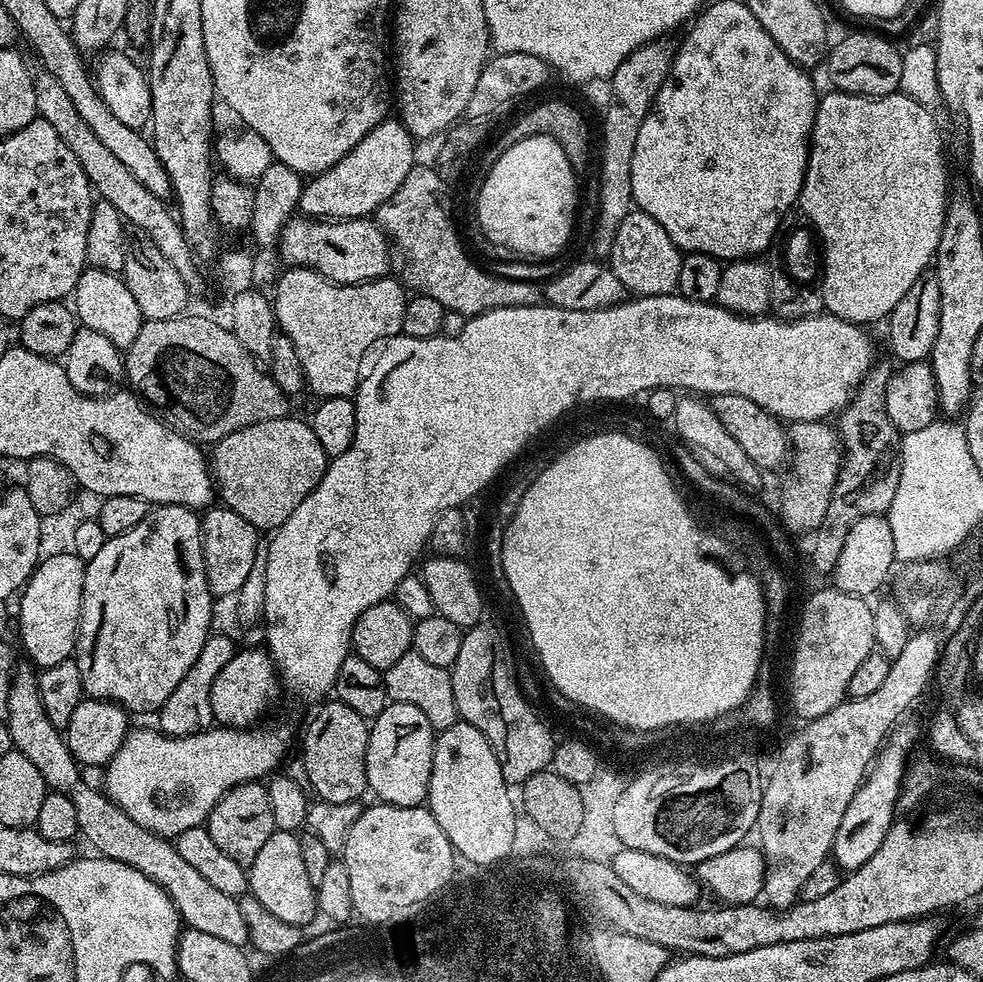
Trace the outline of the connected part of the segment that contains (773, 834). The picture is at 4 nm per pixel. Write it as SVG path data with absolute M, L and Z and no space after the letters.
M913 631L902 654L891 659L886 682L874 694L841 699L834 710L826 710L826 714L807 721L800 726L804 728L787 737L783 763L768 788L763 815L756 827L760 833L758 847L764 854L762 896L767 907L773 910L792 907L800 900L806 878L818 870L823 860L829 859L838 826L842 826L840 814L846 814L850 798L863 785L888 733L903 717L900 715L930 688L941 649L941 637L932 632Z

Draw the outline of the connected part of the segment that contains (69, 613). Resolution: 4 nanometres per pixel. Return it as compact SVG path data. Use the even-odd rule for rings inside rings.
M73 551L45 555L19 593L20 644L37 669L73 659L84 597L84 566L85 561Z

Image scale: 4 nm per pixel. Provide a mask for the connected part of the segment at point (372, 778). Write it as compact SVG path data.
M390 702L371 721L366 746L366 778L368 792L379 803L394 806L421 807L427 801L430 774L434 762L437 733L430 726L430 718L409 704Z

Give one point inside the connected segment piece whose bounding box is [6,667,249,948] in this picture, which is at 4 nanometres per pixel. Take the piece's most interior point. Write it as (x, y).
(115, 835)

